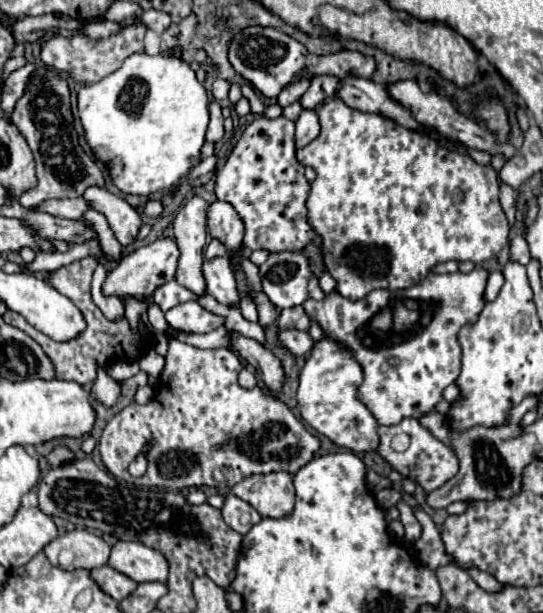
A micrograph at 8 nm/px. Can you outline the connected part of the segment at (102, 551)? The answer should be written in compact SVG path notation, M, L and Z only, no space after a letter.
M74 529L70 533L64 533L44 549L52 565L58 565L58 557L62 551L72 551L74 569L80 569L80 567L96 569L96 567L106 565L110 557L110 545L102 537L84 529L82 531Z

